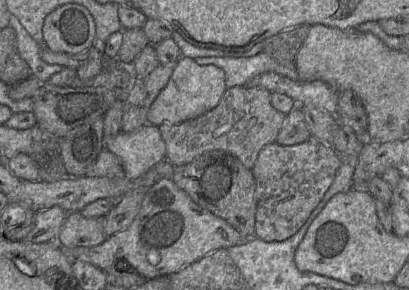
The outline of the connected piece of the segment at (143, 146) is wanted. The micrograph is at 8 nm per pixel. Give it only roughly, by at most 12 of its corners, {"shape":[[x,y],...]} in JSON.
{"shape":[[146,124],[105,147],[137,179],[166,159],[159,127]]}

